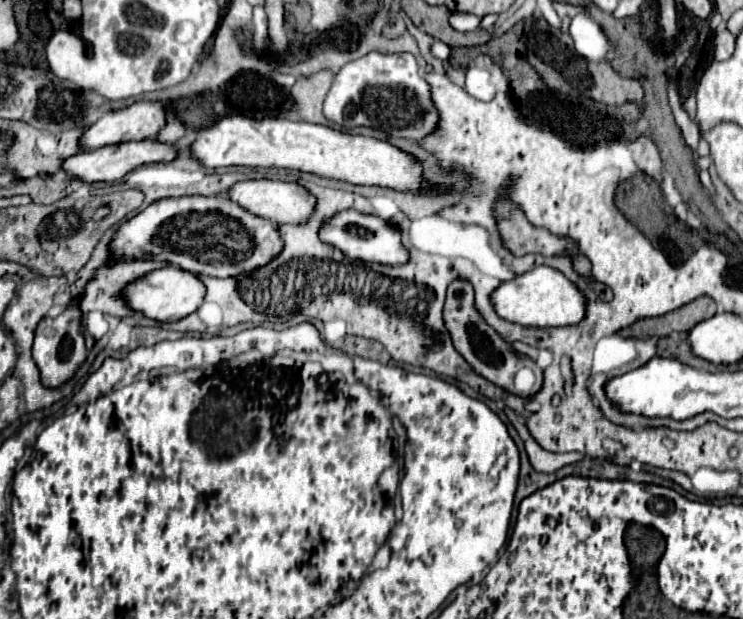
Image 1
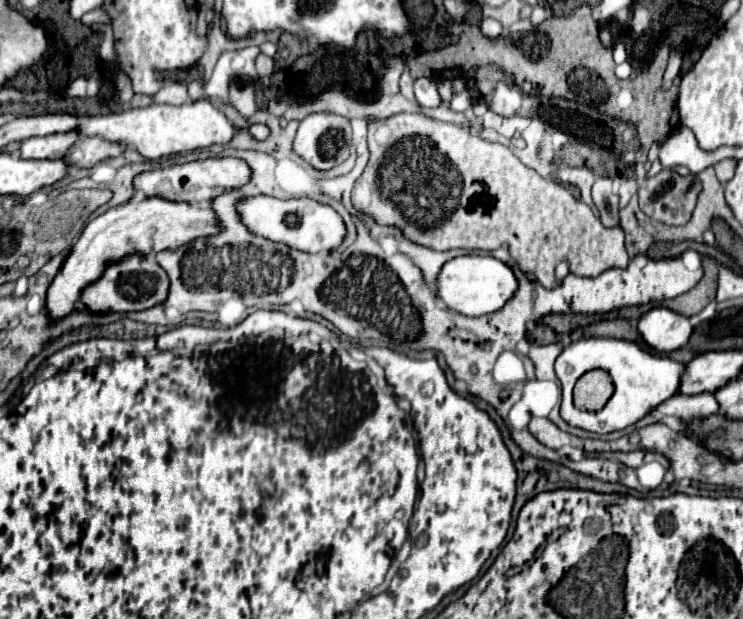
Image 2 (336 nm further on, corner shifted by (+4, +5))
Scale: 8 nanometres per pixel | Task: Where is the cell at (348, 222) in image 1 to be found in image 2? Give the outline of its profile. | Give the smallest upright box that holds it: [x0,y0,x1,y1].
[235,194,345,252]

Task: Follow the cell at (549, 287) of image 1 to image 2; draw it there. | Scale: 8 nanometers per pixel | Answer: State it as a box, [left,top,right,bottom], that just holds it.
[437,254,517,316]

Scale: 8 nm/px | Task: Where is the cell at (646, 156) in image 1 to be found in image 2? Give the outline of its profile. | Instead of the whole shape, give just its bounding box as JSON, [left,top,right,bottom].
[639,170,701,226]

